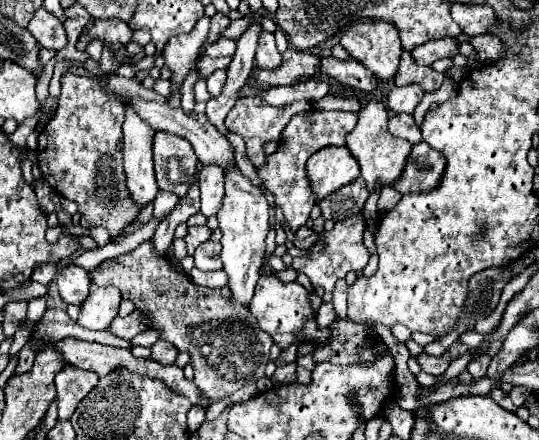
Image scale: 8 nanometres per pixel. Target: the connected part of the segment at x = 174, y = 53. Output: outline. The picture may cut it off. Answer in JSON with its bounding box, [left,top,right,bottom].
[162,17,210,107]

